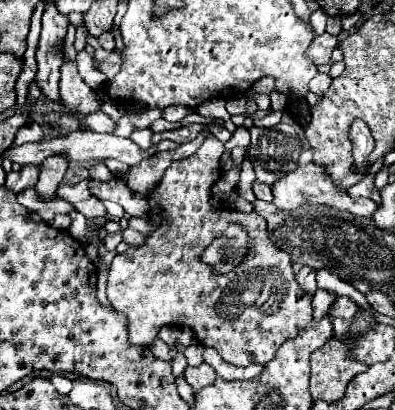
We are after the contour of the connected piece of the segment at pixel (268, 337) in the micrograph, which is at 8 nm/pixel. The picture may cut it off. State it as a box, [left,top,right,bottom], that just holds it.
[108,136,312,366]

